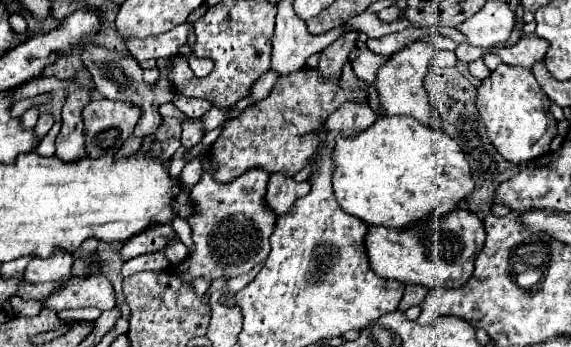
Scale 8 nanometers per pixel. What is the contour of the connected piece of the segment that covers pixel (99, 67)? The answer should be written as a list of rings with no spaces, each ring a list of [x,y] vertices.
[[[88,43],[80,49],[80,55],[82,55],[82,61],[84,65],[88,67],[88,71],[92,73],[94,77],[94,83],[96,83],[96,89],[106,97],[106,99],[114,99],[114,101],[130,101],[130,103],[136,103],[142,111],[140,115],[140,121],[134,129],[134,137],[144,137],[144,135],[152,135],[156,131],[156,127],[160,125],[162,121],[162,115],[158,113],[158,107],[162,103],[168,103],[174,99],[176,91],[172,89],[172,81],[168,79],[168,73],[170,73],[170,65],[172,65],[172,59],[158,59],[158,69],[160,69],[160,79],[156,85],[148,85],[144,79],[142,79],[142,69],[140,65],[136,63],[136,59],[132,57],[124,57],[120,53],[112,53],[108,49],[102,49],[102,47],[96,47],[94,43]]]

